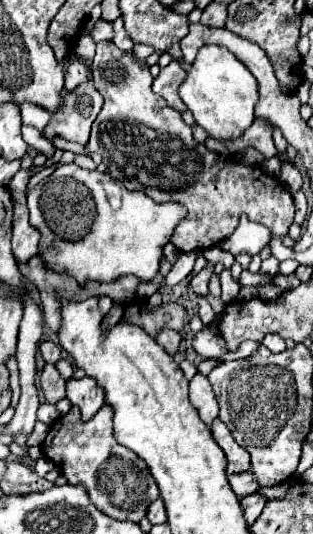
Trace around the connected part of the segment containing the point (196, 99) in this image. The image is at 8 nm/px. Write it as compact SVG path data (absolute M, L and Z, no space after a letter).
M205 46L199 50L193 68L187 74L185 84L179 88L179 96L193 112L195 122L215 140L235 140L255 120L255 104L259 100L257 80L227 48Z

